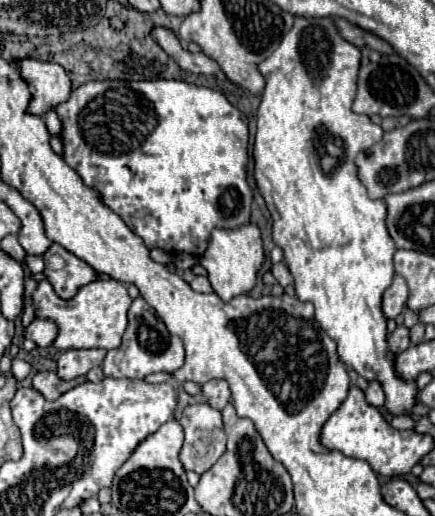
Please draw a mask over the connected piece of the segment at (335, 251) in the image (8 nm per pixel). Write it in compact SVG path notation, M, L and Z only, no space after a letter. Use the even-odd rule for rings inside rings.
M297 16L293 28L281 40L279 48L259 64L267 86L261 96L257 112L257 134L253 144L255 160L255 182L273 218L271 238L283 250L285 264L293 274L293 286L297 298L311 302L315 306L315 320L321 328L337 342L339 358L345 366L357 370L367 380L377 380L385 390L385 408L391 414L409 414L417 398L415 382L405 382L395 376L391 352L387 348L385 330L387 320L381 310L381 296L393 280L393 254L395 242L391 240L385 226L385 202L371 200L361 180L357 178L355 154L371 144L379 142L383 136L381 126L373 124L369 116L355 114L351 110L357 92L357 72L361 64L361 52L357 46L343 40L331 18L303 18ZM317 128L323 128L343 140L345 160L331 172L319 166L319 156L315 154Z

